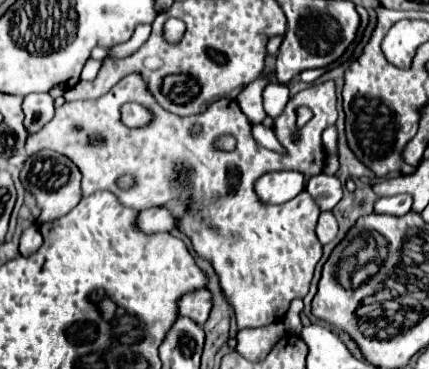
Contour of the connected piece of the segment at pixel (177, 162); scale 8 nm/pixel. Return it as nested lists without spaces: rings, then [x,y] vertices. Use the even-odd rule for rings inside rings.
[[[128,75],[100,99],[72,101],[58,107],[54,119],[42,131],[38,131],[38,135],[28,135],[26,151],[36,153],[38,149],[52,149],[70,157],[82,173],[82,197],[88,197],[98,189],[108,189],[114,195],[118,195],[118,199],[126,207],[132,207],[136,211],[142,211],[148,207],[168,209],[176,219],[178,231],[192,241],[194,251],[212,263],[220,281],[222,295],[226,297],[228,305],[234,309],[238,329],[244,329],[244,327],[262,327],[268,323],[282,321],[292,299],[306,297],[314,267],[322,257],[322,245],[318,243],[318,237],[314,233],[316,221],[320,217],[320,207],[310,197],[310,193],[300,193],[298,197],[282,205],[270,207],[256,197],[254,181],[260,175],[274,169],[294,169],[306,177],[306,185],[308,185],[308,181],[314,175],[320,175],[326,165],[322,131],[330,125],[336,125],[336,119],[338,119],[338,111],[336,111],[334,81],[312,85],[296,93],[294,97],[290,97],[284,111],[274,119],[274,133],[284,147],[284,153],[276,153],[254,141],[252,125],[234,99],[218,99],[200,115],[178,117],[162,109],[154,101],[154,97],[146,91],[146,85],[142,83],[140,75]],[[128,101],[140,101],[144,107],[148,107],[152,113],[152,121],[138,129],[126,127],[120,119],[120,107],[122,103],[128,103]],[[298,107],[308,107],[312,111],[312,119],[302,127],[300,139],[296,143],[290,133],[294,133],[294,127],[296,127]],[[224,135],[232,135],[236,139],[236,147],[232,151],[222,151],[214,145],[216,139]],[[122,175],[130,175],[134,179],[134,185],[130,189],[118,187],[118,179]]]

